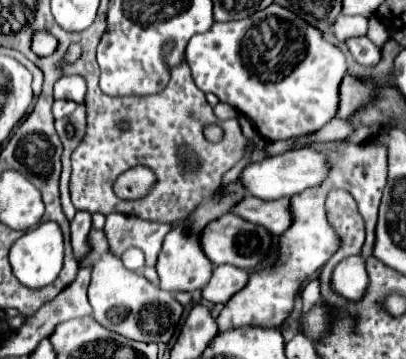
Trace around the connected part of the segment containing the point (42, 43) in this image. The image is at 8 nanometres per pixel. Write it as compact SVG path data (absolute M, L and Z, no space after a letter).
M39 32L33 36L33 50L39 54L39 56L49 56L53 54L57 48L57 40L45 32Z

